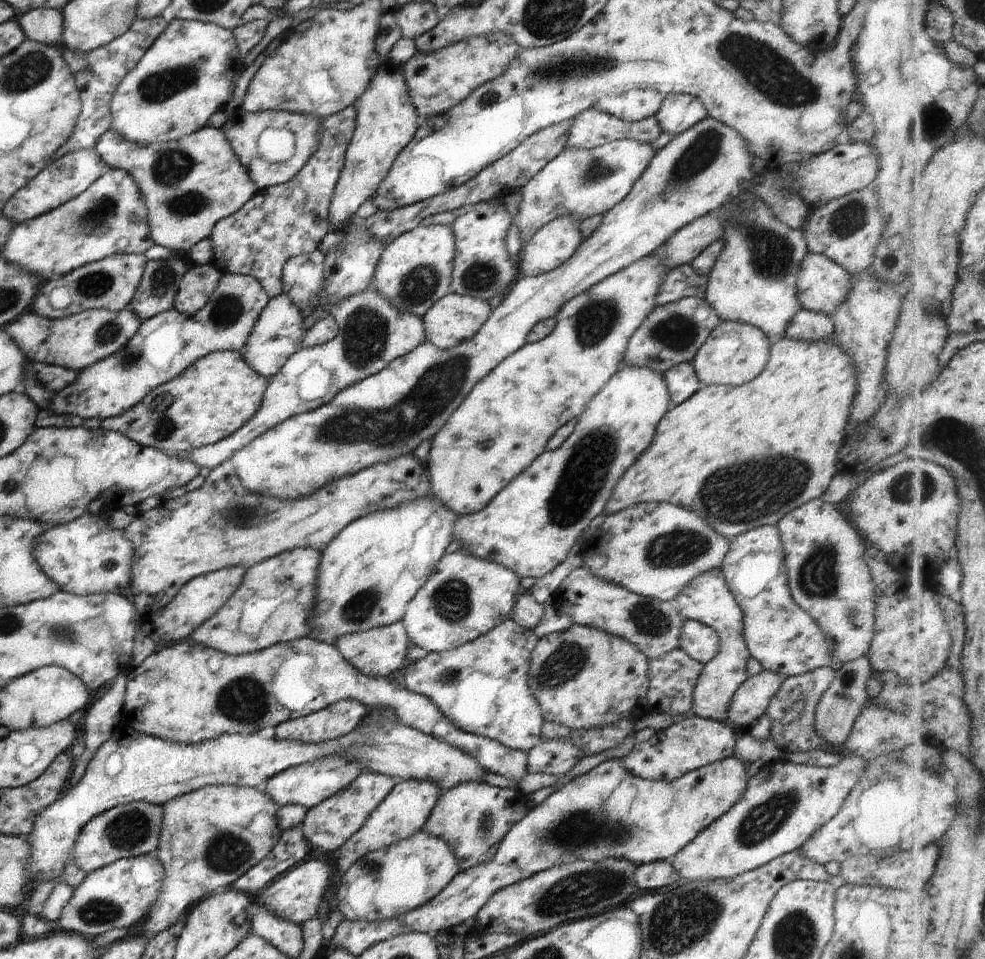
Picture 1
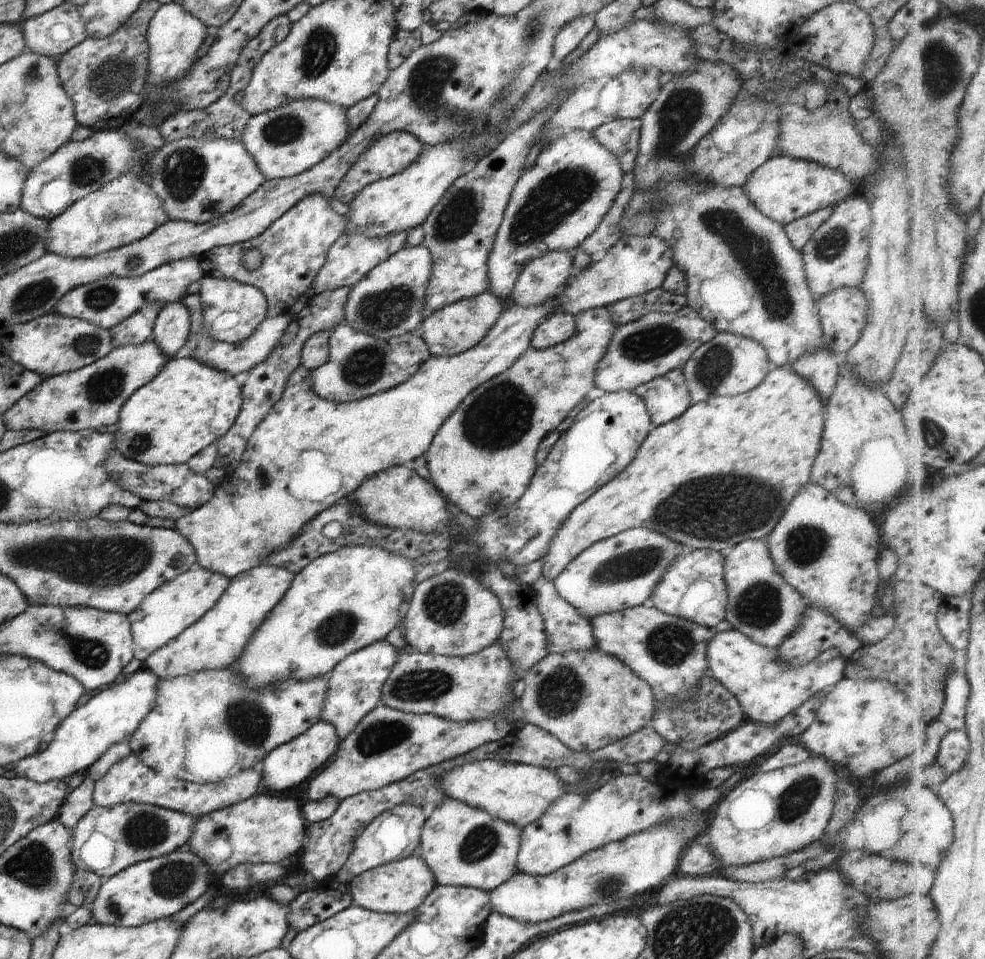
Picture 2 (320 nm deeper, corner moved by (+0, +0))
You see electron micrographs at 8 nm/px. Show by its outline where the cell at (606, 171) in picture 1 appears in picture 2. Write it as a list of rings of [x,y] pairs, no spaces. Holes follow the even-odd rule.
[[[576,129],[546,143],[535,162],[522,170],[506,205],[493,248],[488,255],[488,291],[509,302],[515,280],[531,260],[545,252],[568,252],[578,248],[612,208],[616,195],[622,190],[622,178],[624,172],[618,159],[594,138],[591,131]]]

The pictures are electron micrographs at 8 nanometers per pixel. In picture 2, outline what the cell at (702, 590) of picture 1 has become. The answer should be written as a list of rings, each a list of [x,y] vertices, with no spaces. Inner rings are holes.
[[[712,549],[692,550],[677,556],[655,584],[649,604],[660,612],[708,627],[725,620],[728,591],[724,578],[724,554]]]

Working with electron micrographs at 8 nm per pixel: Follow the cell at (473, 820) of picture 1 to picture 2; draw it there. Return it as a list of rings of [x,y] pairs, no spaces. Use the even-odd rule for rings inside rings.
[[[446,797],[426,819],[417,854],[430,869],[437,885],[476,887],[489,893],[519,872],[520,837],[521,830],[517,826]]]

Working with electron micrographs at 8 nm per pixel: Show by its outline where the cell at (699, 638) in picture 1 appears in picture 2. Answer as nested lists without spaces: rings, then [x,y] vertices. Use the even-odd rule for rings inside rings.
[[[736,629],[713,636],[707,646],[707,661],[709,673],[737,698],[746,719],[769,725],[782,720],[826,686],[840,682],[847,663],[840,656],[823,663],[814,659],[805,665],[791,665],[781,661],[777,648],[761,645]]]

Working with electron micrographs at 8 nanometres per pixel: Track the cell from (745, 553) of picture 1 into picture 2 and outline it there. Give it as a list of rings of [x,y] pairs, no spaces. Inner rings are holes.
[[[745,540],[724,555],[728,591],[725,620],[732,628],[761,645],[777,648],[798,626],[807,606],[803,596],[778,574],[765,540]]]

